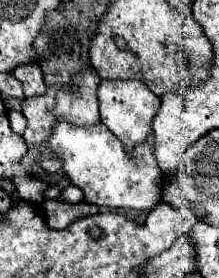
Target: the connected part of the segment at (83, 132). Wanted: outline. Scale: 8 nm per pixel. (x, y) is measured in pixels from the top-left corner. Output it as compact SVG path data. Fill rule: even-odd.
M66 122L58 124L44 148L34 148L24 158L24 168L30 174L40 174L42 168L36 160L38 154L56 152L64 164L62 170L68 174L74 186L82 188L84 200L98 206L120 206L120 208L136 208L148 210L154 208L162 198L162 170L156 164L152 154L154 134L142 146L134 148L134 154L126 154L122 142L100 122L92 128L70 126Z

